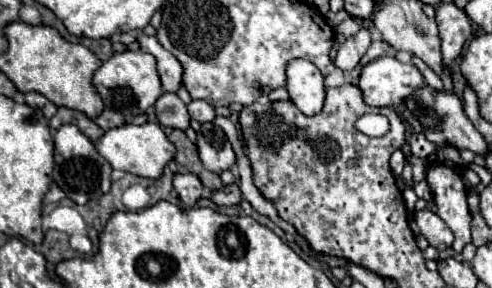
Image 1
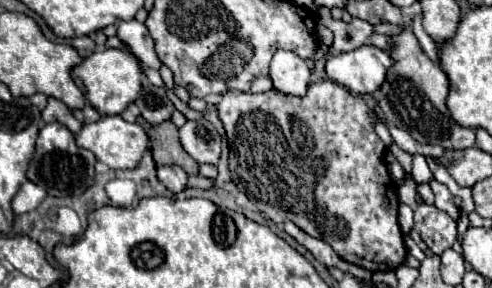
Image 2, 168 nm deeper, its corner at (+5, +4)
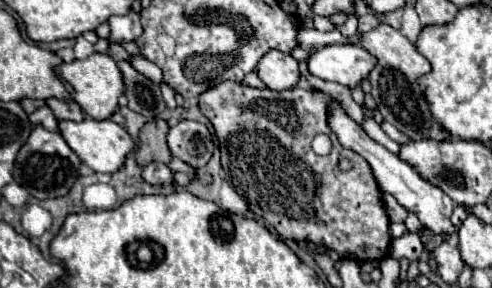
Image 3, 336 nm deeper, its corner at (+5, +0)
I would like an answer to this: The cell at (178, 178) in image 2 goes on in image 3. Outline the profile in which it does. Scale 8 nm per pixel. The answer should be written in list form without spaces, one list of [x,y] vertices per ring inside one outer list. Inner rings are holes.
[[[150,162],[142,168],[142,178],[148,182],[148,184],[168,184],[172,182],[172,170],[166,166],[166,164],[160,164],[160,162]]]

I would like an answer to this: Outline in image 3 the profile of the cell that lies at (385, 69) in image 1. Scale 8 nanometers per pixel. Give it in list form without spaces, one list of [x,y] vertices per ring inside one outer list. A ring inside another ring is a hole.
[[[332,44],[318,48],[308,60],[308,72],[316,78],[354,88],[368,78],[374,56],[356,44]]]

